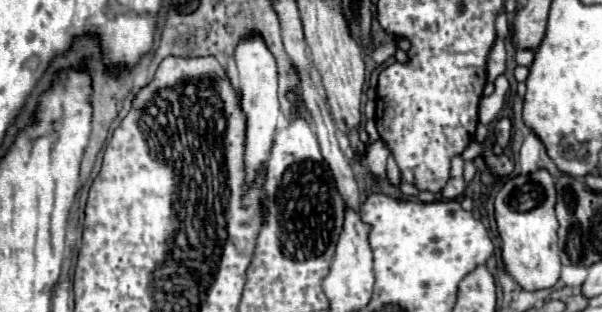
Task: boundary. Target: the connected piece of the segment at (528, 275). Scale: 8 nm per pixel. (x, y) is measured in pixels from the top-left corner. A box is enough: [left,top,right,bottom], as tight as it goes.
[496,170,560,292]

